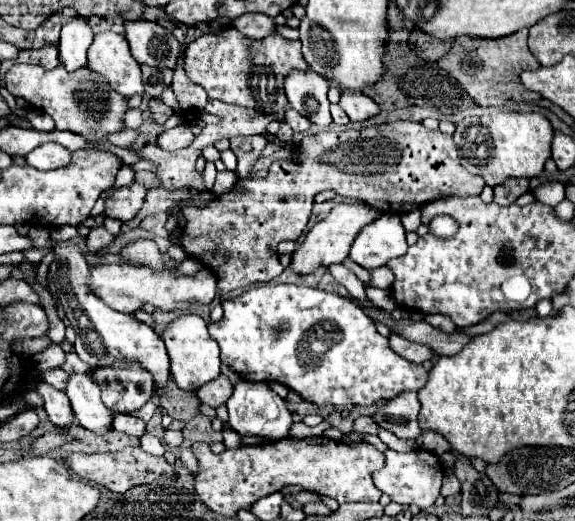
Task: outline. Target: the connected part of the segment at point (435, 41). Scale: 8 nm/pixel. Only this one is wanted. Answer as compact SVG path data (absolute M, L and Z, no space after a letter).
M413 30L409 44L415 44L415 52L417 56L421 56L423 60L439 60L445 52L451 50L453 46L453 38L451 40L439 40L439 38L431 38L429 34L423 34L421 30Z

